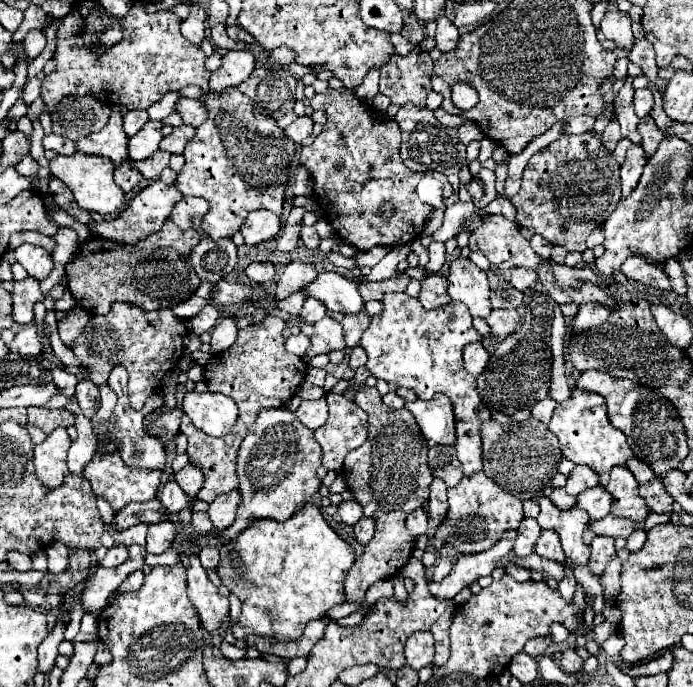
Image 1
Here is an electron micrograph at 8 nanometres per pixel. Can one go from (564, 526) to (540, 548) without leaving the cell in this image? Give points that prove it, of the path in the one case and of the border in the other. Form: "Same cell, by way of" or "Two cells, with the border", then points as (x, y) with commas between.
Two cells, with the border (542, 531), (555, 531), (559, 535), (563, 550), (565, 551), (565, 556), (567, 557), (566, 566)

